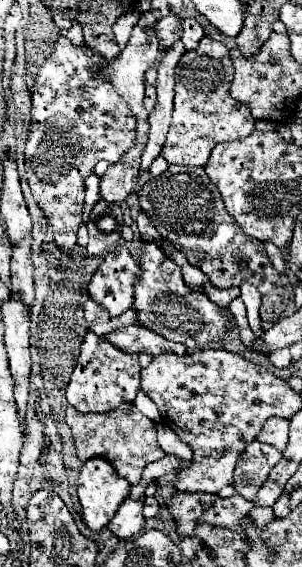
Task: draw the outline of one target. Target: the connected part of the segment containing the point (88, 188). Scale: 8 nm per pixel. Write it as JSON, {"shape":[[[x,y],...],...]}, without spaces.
{"shape":[[[93,173],[87,177],[85,181],[85,209],[83,209],[83,221],[87,223],[89,221],[89,215],[91,215],[91,209],[95,207],[95,203],[101,199],[99,195],[99,177]]]}

